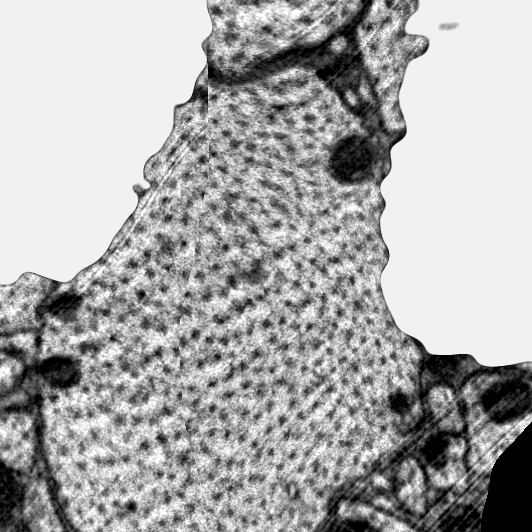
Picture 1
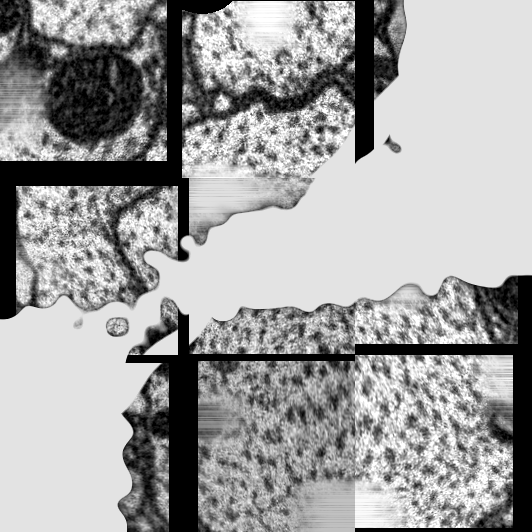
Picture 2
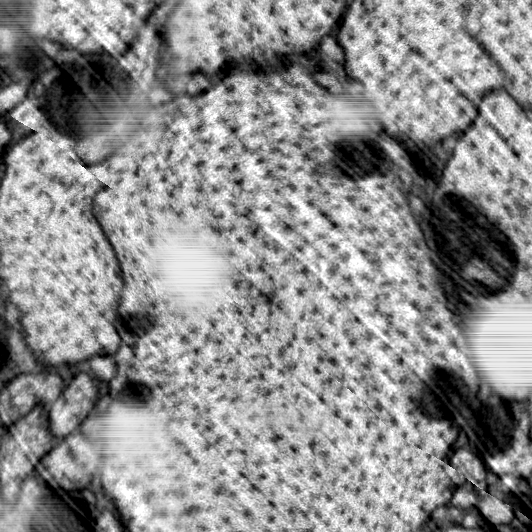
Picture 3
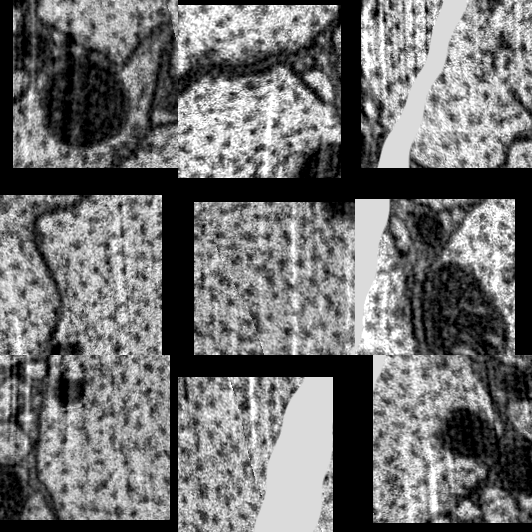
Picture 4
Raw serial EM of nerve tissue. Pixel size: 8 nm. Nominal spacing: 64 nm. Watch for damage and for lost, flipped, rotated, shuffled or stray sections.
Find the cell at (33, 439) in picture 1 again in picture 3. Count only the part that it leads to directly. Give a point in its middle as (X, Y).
(71, 466)

